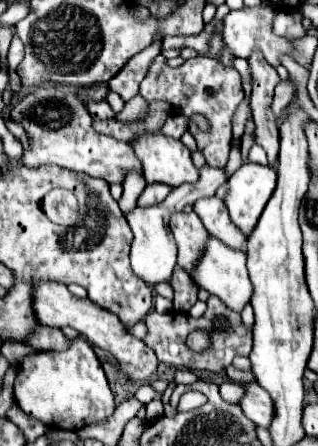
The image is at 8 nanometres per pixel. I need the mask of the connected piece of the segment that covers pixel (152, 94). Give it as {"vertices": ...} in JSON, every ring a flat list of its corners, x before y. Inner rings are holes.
{"vertices":[[158,55,146,75,146,79,140,83,140,95,146,101,166,101,172,105,172,111,176,115,192,117,194,113,202,113,210,121,210,131,200,131,194,123,188,123,188,131,198,143,198,151,206,157,206,163,210,167,224,167,228,161,228,153,232,147,232,115,238,107,238,103,244,99,240,73,232,67,226,67,214,59,208,57,194,57,188,59,184,65,172,69,166,65,166,59]]}

